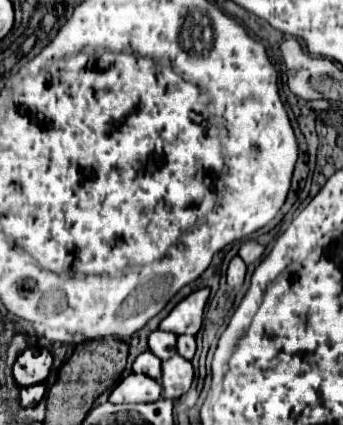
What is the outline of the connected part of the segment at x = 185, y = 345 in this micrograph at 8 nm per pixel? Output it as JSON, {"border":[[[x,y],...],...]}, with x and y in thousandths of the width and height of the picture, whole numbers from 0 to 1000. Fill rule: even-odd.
{"border":[[[522,788],[516,793],[516,831],[539,845],[563,845],[569,835],[569,793],[563,788]]]}

